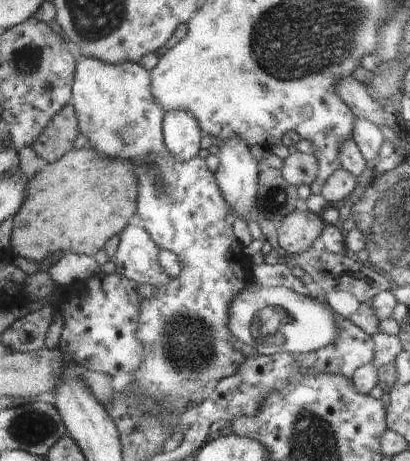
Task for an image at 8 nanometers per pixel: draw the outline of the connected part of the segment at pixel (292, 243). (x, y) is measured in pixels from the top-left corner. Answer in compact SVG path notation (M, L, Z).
M307 209L292 211L277 226L278 242L288 254L302 254L311 247L311 243L321 237L323 223L317 214Z

